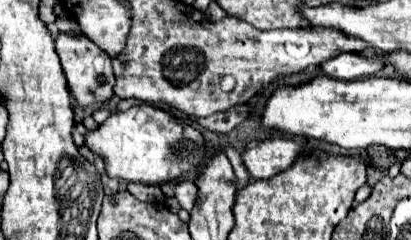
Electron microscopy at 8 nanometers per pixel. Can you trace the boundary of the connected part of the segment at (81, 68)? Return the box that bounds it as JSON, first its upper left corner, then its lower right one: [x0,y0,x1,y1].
[55,34,115,108]

